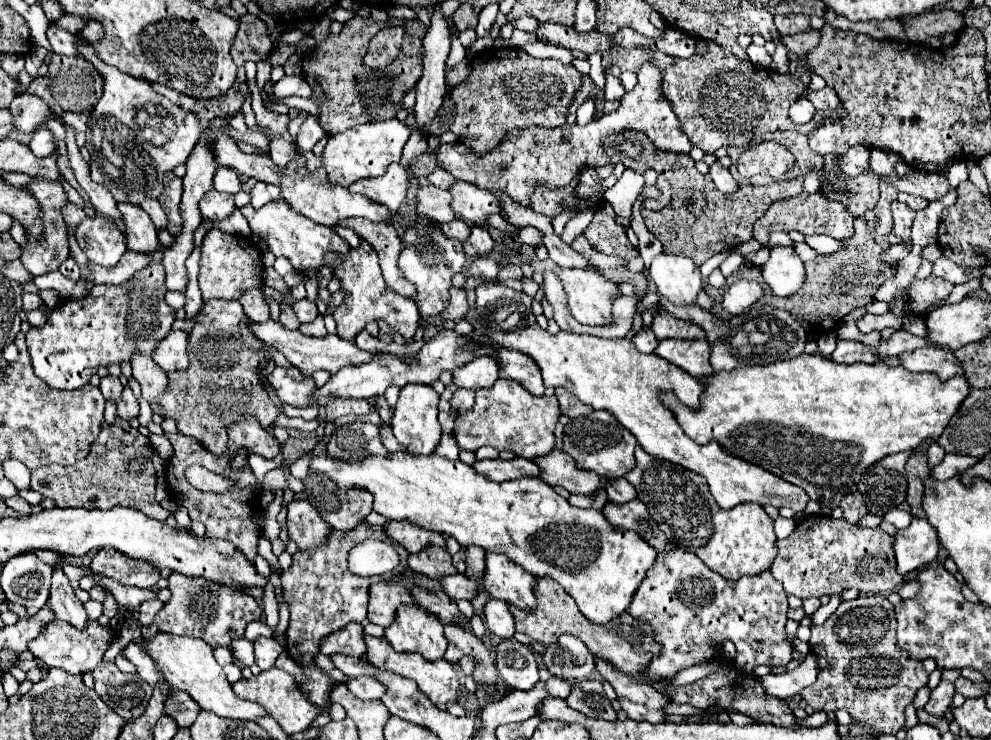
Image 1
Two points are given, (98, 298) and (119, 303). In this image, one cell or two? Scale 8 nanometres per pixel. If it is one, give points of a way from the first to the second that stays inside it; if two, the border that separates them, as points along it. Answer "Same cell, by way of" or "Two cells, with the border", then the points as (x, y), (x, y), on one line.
Same cell, by way of (108, 310)

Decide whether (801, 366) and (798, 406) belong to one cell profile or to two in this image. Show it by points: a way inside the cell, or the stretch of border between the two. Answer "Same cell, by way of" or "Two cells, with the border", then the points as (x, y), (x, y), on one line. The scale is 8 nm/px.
Same cell, by way of (793, 398)

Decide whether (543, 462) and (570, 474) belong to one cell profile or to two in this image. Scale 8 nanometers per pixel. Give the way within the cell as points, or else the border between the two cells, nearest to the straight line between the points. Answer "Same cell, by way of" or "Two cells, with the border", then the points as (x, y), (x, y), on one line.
Same cell, by way of (557, 467)

